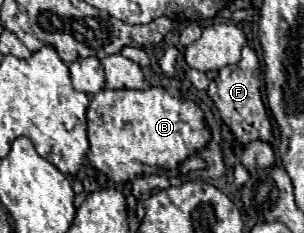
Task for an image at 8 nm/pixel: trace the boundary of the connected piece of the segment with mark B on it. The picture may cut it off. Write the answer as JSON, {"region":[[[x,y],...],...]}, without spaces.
{"region":[[[152,87],[146,91],[130,91],[130,89],[102,89],[98,95],[92,95],[88,105],[88,163],[104,173],[114,183],[132,181],[138,175],[152,175],[162,171],[172,171],[180,165],[190,153],[204,147],[210,139],[204,129],[204,115],[192,101],[176,99],[162,87]]]}

